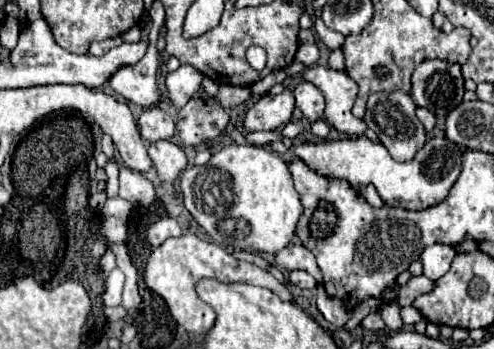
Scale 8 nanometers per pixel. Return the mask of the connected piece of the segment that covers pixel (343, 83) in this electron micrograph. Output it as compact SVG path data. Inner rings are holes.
M325 66L305 68L303 78L315 84L325 96L325 120L335 130L349 136L363 136L365 122L353 116L351 108L357 98L357 84L345 72L335 72Z

